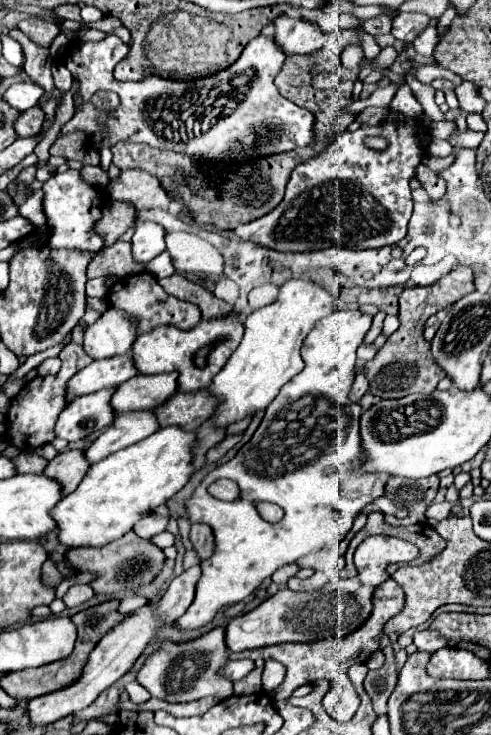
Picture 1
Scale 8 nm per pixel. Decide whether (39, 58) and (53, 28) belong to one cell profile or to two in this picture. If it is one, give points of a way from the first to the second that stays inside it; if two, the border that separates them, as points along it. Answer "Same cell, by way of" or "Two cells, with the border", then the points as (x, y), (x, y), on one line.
Two cells, with the border (16, 28), (18, 28), (18, 30), (21, 30), (32, 42), (34, 42), (34, 44), (37, 44), (38, 46), (43, 46), (44, 48), (49, 48)

